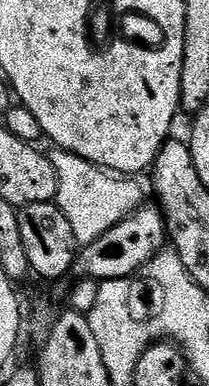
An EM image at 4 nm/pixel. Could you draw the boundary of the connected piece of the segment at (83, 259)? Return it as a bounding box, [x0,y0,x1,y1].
[72,204,169,282]

